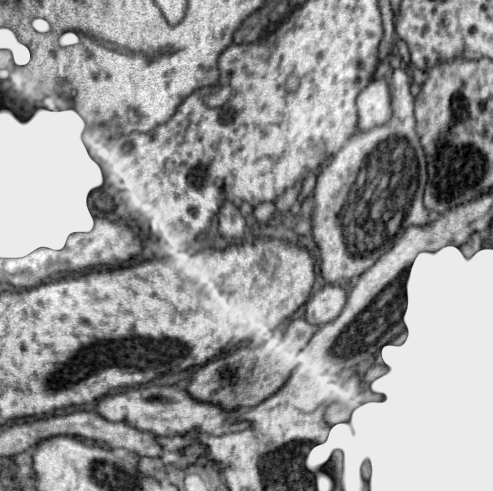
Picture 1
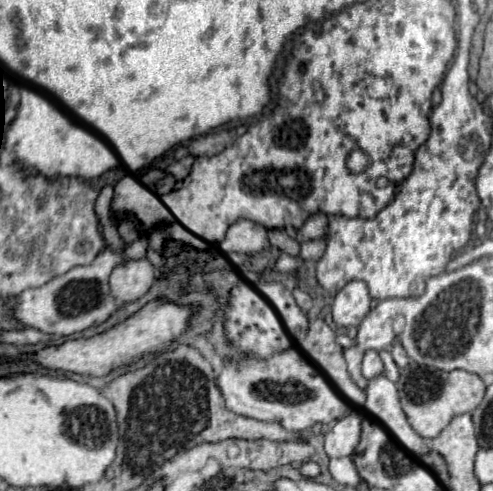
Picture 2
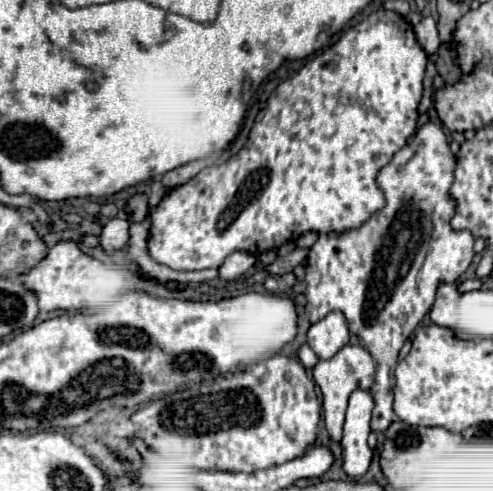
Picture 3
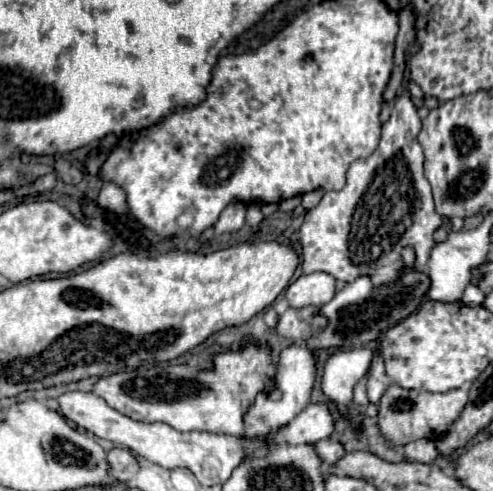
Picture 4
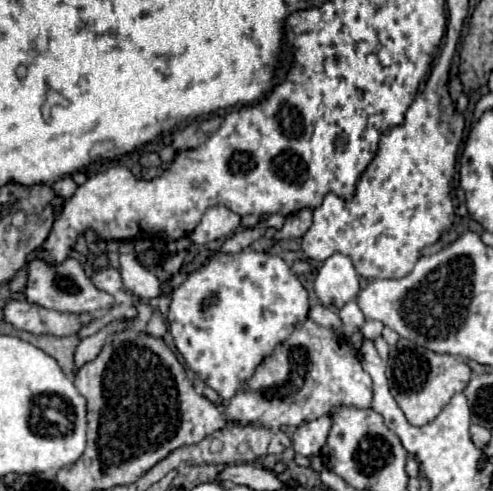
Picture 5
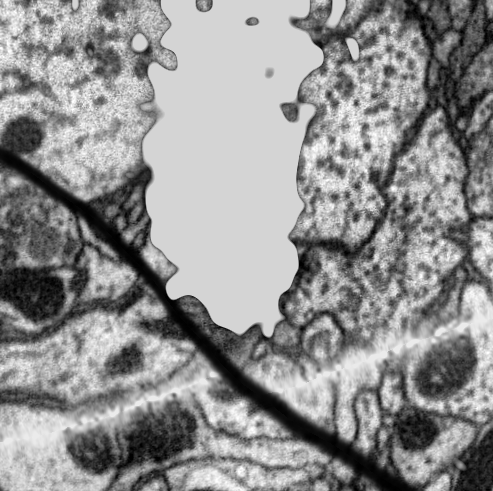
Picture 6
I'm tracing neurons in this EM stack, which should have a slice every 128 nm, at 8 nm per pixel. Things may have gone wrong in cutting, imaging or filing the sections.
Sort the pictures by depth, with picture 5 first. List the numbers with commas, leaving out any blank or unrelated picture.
5, 2, 6, 3, 4, 1

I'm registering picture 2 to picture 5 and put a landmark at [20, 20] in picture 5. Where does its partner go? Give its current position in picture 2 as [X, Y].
[30, 51]

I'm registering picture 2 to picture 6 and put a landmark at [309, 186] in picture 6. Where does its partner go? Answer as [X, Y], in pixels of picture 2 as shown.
[329, 143]

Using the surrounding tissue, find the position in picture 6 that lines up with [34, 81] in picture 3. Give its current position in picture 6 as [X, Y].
[26, 76]

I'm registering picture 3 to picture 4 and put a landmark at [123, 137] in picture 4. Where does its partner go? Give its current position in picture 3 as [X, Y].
[149, 180]

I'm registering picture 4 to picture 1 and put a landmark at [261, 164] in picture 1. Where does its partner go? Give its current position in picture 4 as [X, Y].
[278, 159]

